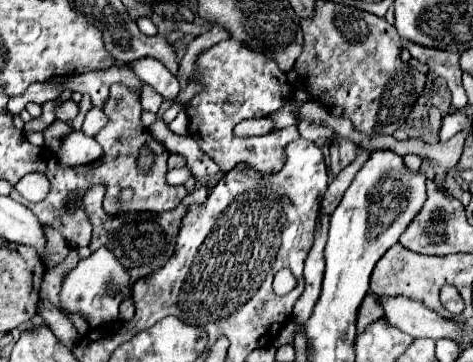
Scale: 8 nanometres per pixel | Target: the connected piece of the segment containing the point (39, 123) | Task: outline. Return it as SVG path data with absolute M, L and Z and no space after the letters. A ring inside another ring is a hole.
M57 100L55 102L45 102L43 104L43 114L33 120L33 130L43 130L45 126L49 126L53 120L55 120L55 110L57 110Z

